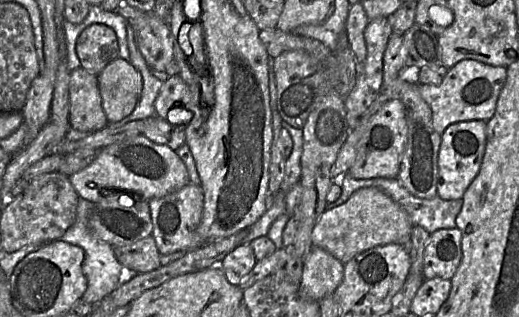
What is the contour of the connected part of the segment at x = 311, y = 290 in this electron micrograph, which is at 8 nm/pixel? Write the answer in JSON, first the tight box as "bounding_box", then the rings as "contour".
{"bounding_box":[298,246,344,301],"contour":[[[313,246],[303,261],[298,295],[305,301],[318,301],[330,296],[343,280],[344,264],[326,250]]]}

